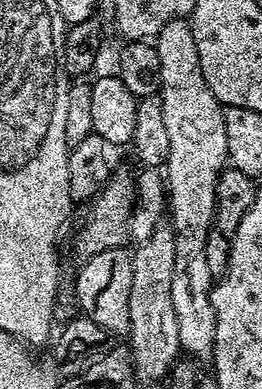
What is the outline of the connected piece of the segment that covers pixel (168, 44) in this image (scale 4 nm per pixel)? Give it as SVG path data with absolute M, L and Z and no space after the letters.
M183 18L170 20L162 32L155 35L154 45L158 60L162 64L160 91L158 94L158 113L164 119L166 133L170 138L166 181L168 184L168 214L170 229L174 236L174 277L170 279L170 300L174 300L174 316L178 316L178 340L180 349L189 359L201 363L212 362L216 343L216 317L214 304L210 304L214 279L210 264L206 264L206 244L208 234L214 229L216 216L216 185L220 173L229 165L228 145L226 144L226 120L224 106L210 92L206 76L202 76L202 64L198 60L198 47L194 44L194 32Z

